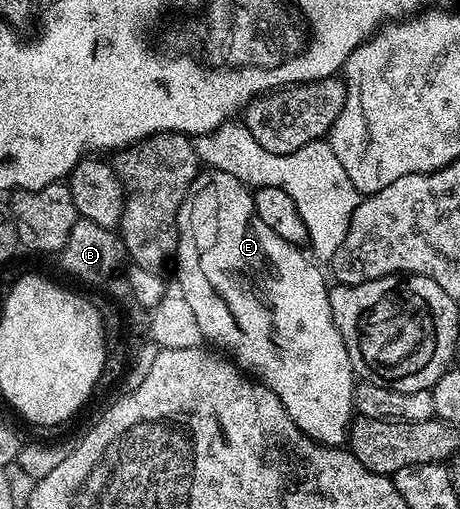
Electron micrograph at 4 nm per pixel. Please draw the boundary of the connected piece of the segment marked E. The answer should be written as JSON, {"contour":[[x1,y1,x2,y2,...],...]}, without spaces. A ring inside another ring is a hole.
{"contour":[[216,170,198,171,195,182,190,186,189,193,185,195,183,202,179,206,179,214,177,215,175,272,177,268,177,280,181,283,179,294,187,302,187,306,191,306,191,310,195,314,195,322,199,322,202,337,214,349,228,354,242,372,270,388,275,394,275,398,279,398,279,402,283,404,283,410,287,410,287,414,295,422,295,426,299,426,299,430,303,430,303,434,307,434,321,444,341,446,346,443,349,425,355,419,355,405,353,403,355,377,353,367,349,361,347,346,343,346,343,338,333,321,333,311,329,301,330,285,325,284,324,274,316,268,318,265,308,255,305,257,301,251,302,249,298,245,279,238,279,234,275,234,275,230,271,230,271,226,267,226,267,222,263,222,263,218,259,218,259,214,253,205,253,192,242,180,226,172]]}

